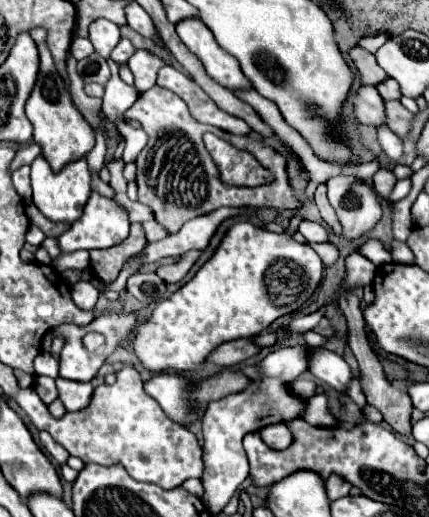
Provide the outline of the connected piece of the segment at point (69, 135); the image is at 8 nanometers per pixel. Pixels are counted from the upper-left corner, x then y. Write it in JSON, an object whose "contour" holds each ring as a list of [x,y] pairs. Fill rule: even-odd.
{"contour":[[[35,28],[31,30],[31,36],[39,48],[39,56],[41,56],[41,68],[39,68],[39,78],[37,84],[33,88],[31,98],[27,100],[25,112],[27,118],[33,124],[33,140],[41,146],[41,156],[51,164],[53,172],[59,172],[61,168],[65,168],[69,162],[81,160],[87,156],[87,152],[91,152],[91,148],[95,146],[95,132],[89,126],[89,122],[81,116],[81,112],[75,108],[63,78],[57,74],[53,58],[45,46],[45,32],[43,28]]]}

